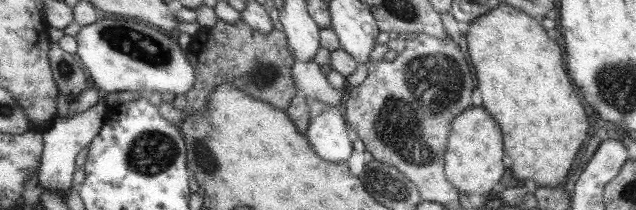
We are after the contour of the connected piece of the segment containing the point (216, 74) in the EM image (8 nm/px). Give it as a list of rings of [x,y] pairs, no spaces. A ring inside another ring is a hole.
[[[242,19],[232,25],[219,20],[214,27],[200,28],[199,32],[191,37],[192,41],[186,53],[196,70],[197,81],[189,92],[177,95],[173,99],[174,107],[185,114],[202,115],[202,113],[206,113],[206,109],[209,108],[210,96],[223,84],[236,86],[238,89],[244,90],[246,94],[269,102],[270,105],[274,105],[278,109],[288,109],[294,97],[298,94],[297,85],[293,81],[293,66],[296,60],[292,59],[293,56],[288,51],[287,36],[282,30],[274,29],[271,33],[262,35],[248,26]]]

